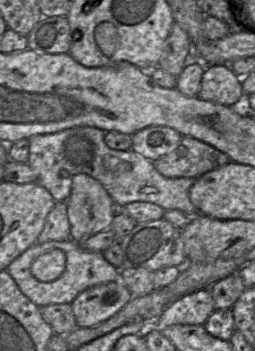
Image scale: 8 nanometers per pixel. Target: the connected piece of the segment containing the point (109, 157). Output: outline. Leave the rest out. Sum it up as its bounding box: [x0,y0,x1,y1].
[27,126,197,213]

